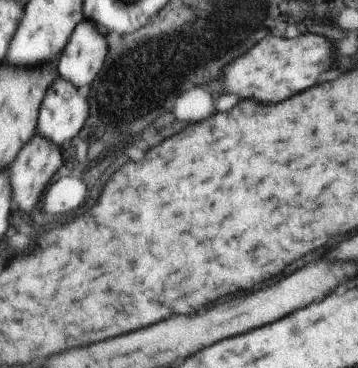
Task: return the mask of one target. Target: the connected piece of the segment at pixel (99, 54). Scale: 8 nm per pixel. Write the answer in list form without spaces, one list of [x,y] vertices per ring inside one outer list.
[[[84,19],[72,31],[67,46],[57,59],[60,77],[77,88],[87,86],[103,66],[105,34],[89,19]]]

